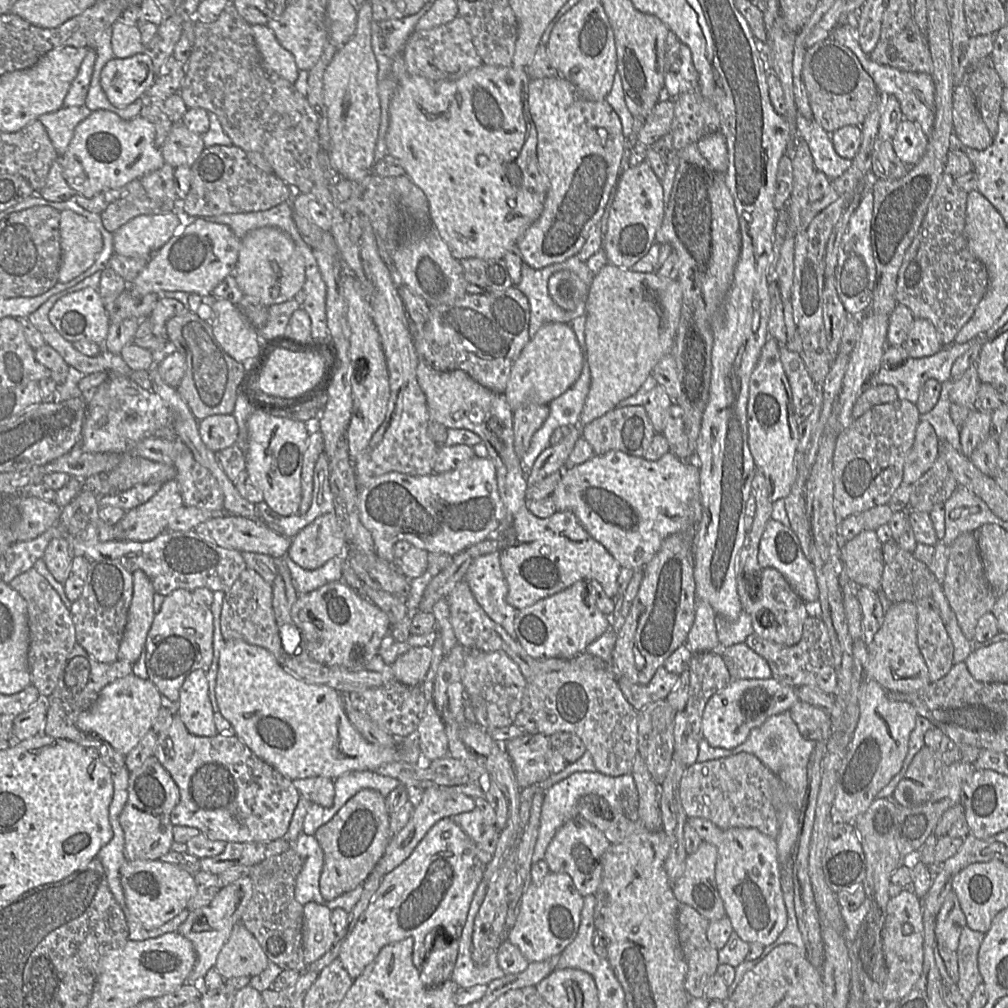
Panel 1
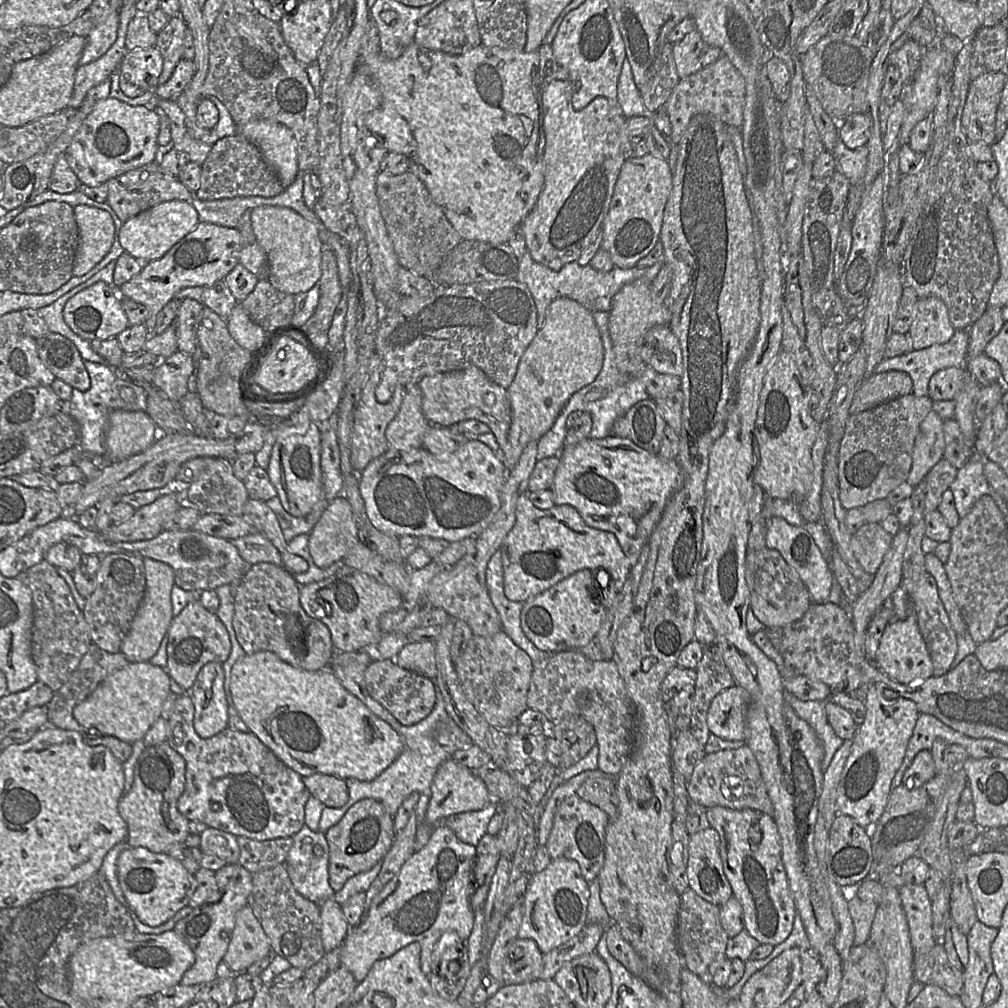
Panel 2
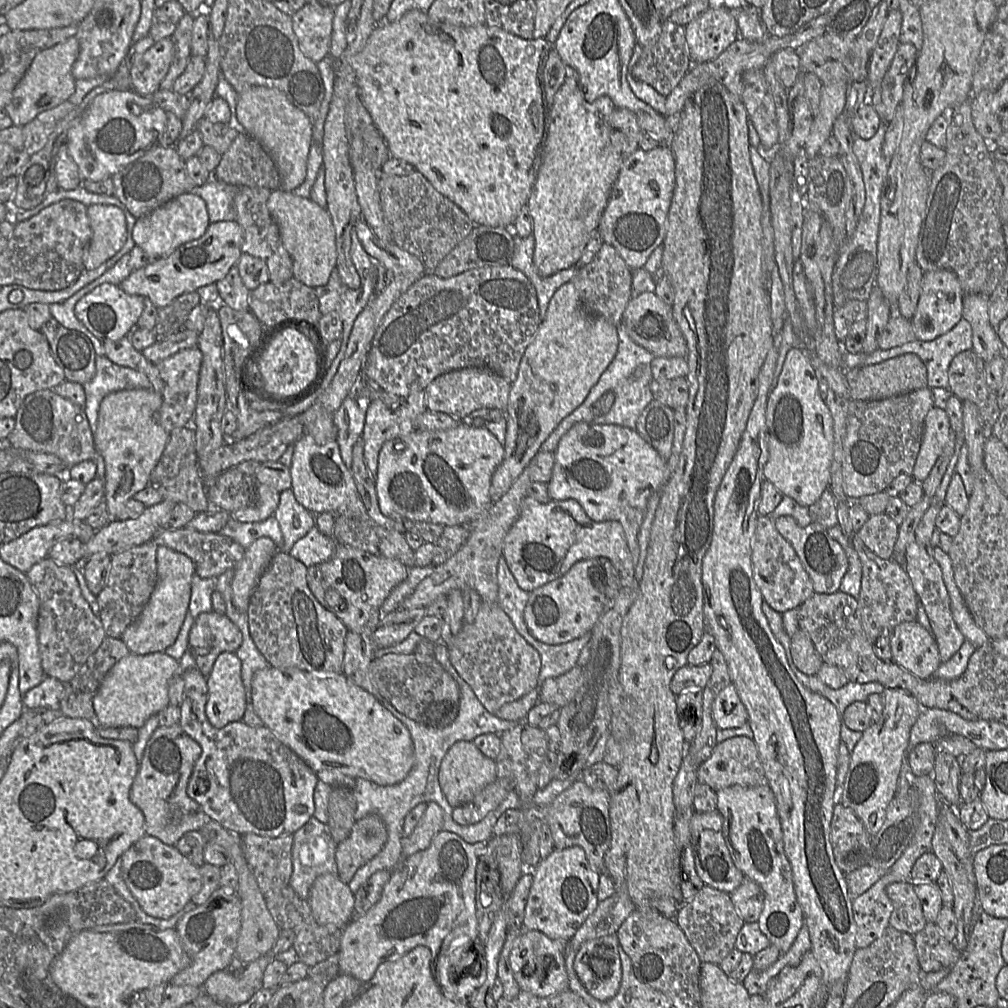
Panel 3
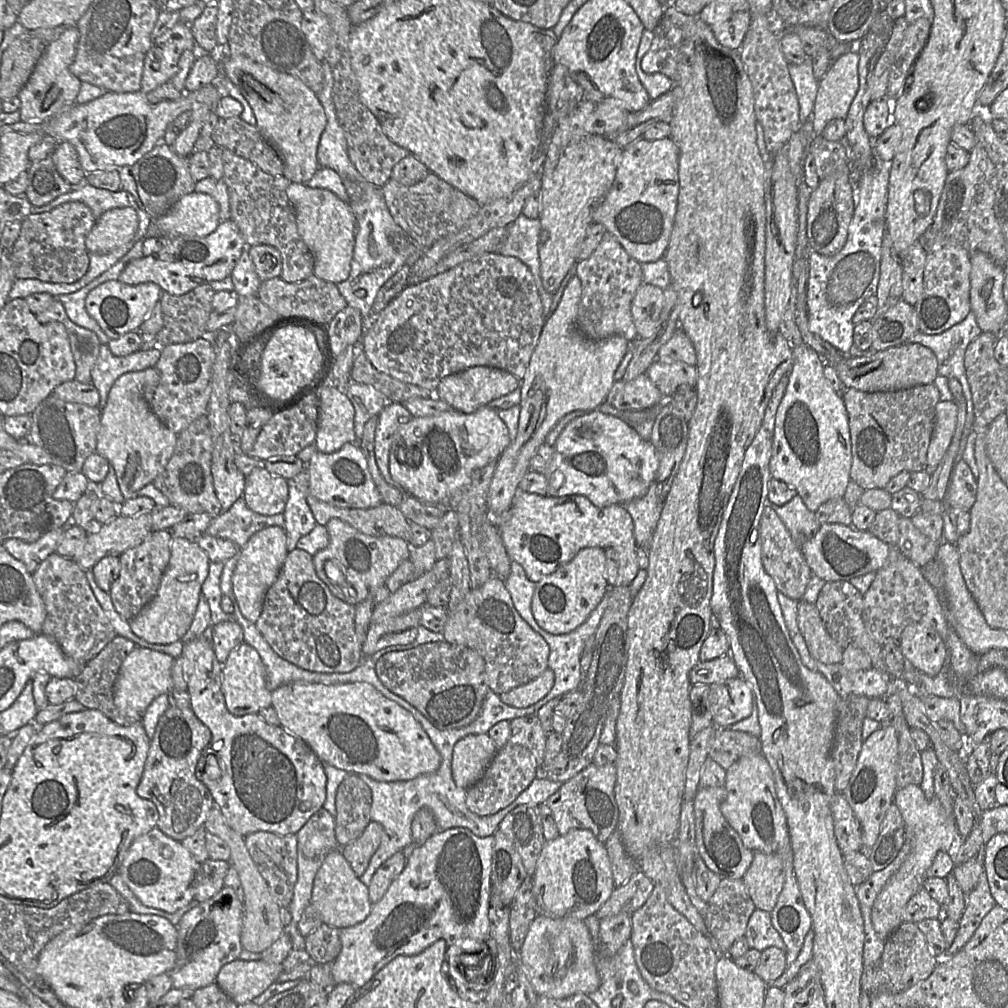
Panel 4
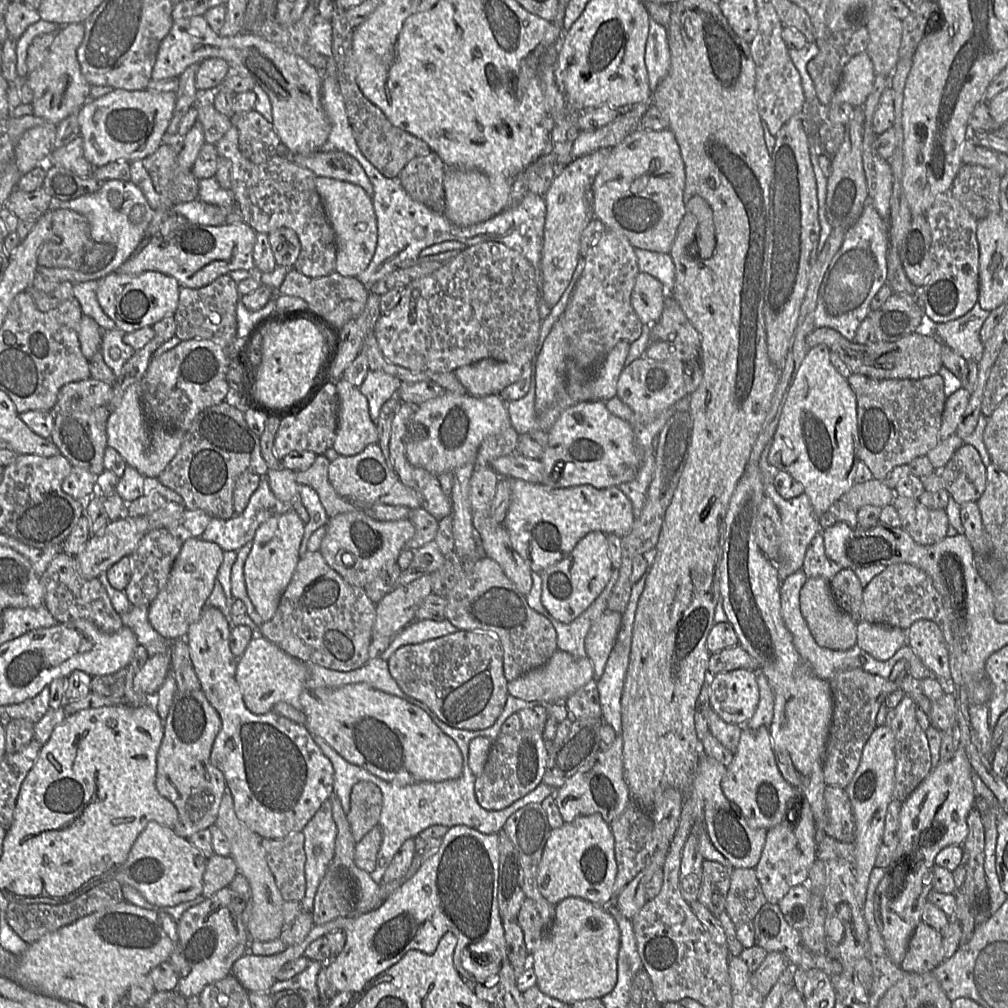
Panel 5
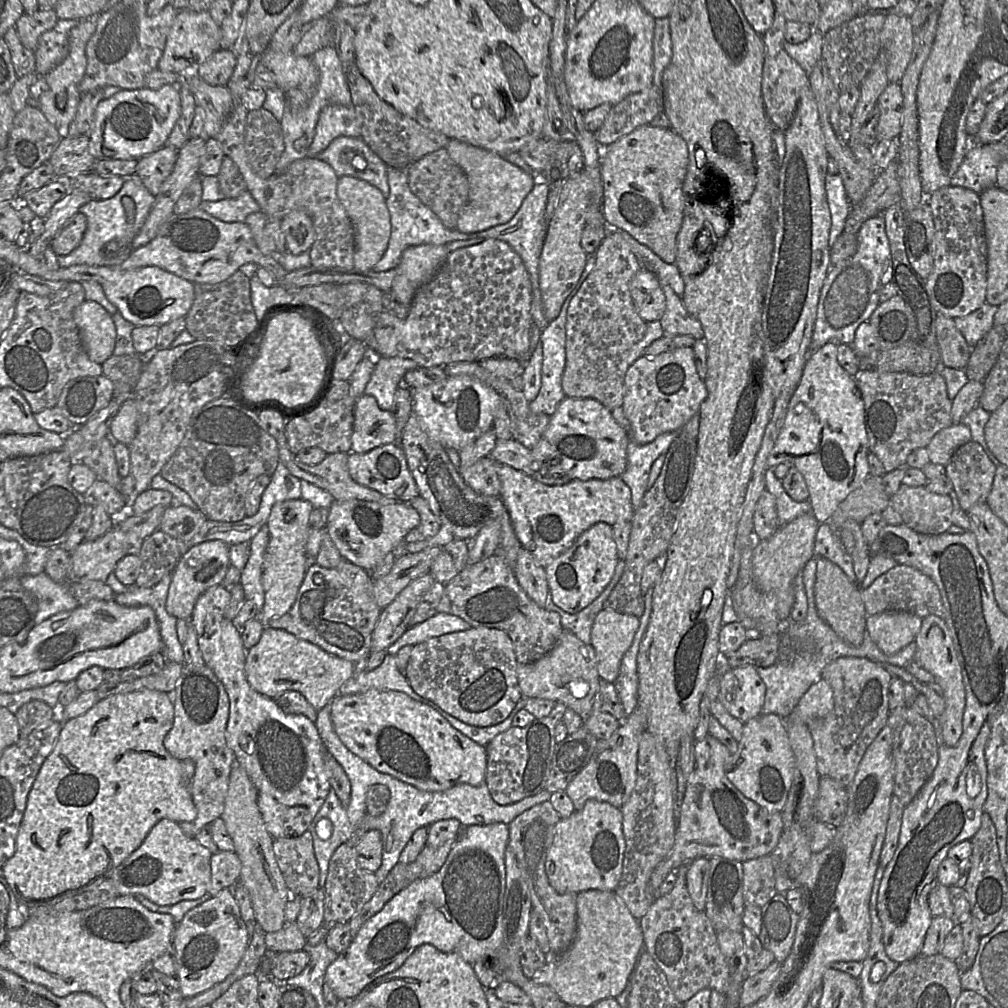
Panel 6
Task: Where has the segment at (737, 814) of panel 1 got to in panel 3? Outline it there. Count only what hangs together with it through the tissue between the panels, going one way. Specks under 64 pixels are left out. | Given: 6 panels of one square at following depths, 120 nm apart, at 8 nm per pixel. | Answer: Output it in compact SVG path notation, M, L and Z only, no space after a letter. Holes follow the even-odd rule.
M735 736L717 743L711 755L700 764L697 782L709 786L716 792L733 785L755 787L767 784L754 740L746 736Z

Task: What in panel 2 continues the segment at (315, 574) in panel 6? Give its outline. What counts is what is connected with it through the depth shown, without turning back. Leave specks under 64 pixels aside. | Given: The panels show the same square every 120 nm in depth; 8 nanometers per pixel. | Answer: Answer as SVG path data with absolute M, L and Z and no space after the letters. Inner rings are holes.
M260 562L255 565L250 565L241 578L240 582L234 587L234 615L232 620L232 625L235 631L236 639L240 646L247 654L255 653L258 651L271 651L295 668L306 670L306 671L318 671L318 670L331 670L334 672L336 666L341 666L340 663L336 663L334 658L336 657L336 652L332 643L331 633L328 627L318 619L310 617L300 604L300 588L301 586L296 581L294 575L289 572L282 565L278 566L272 563Z

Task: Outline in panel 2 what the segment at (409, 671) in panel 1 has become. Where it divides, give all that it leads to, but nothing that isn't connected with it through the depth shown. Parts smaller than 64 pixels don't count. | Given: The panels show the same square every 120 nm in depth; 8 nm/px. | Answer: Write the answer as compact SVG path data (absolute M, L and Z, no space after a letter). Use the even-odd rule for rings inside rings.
M411 641L395 658L398 666L434 679L437 675L436 646L433 642Z

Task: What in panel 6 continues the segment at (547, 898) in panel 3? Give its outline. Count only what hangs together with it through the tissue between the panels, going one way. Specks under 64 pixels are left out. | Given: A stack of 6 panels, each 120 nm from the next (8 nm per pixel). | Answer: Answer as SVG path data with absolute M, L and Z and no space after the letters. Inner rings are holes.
M597 800L587 801L583 809L559 820L545 861L548 881L556 892L615 891L622 874L626 847L622 823L620 808Z

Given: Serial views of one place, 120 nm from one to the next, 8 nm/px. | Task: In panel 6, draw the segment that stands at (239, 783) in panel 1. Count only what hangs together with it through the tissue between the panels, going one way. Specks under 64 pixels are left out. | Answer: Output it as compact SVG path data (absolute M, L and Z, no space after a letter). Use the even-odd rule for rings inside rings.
M218 585L215 587L212 587L208 589L206 592L204 592L198 601L196 602L195 608L193 610L190 622L193 625L193 627L196 630L197 633L197 639L198 639L198 645L199 649L202 653L204 664L209 667L214 674L217 676L217 678L221 681L223 684L226 693L229 698L229 717L226 727L226 743L228 747L233 751L235 755L235 760L237 763L241 765L242 768L246 771L247 775L251 779L252 783L257 789L258 792L258 798L257 798L257 804L259 807L259 810L261 812L265 827L268 831L268 833L274 838L295 838L297 836L302 835L305 833L309 826L318 813L320 807L324 803L326 797L329 794L329 791L331 789L330 785L330 779L328 777L328 771L325 763L325 751L326 748L319 736L317 727L315 725L315 722L311 721L309 718L303 715L295 715L295 714L287 714L285 713L276 703L274 699L271 699L265 695L262 695L255 691L247 681L246 673L245 673L245 660L246 660L246 649L243 646L241 633L236 629L234 624L225 618L225 610L229 606L232 598L231 589L227 589L223 587L222 585Z

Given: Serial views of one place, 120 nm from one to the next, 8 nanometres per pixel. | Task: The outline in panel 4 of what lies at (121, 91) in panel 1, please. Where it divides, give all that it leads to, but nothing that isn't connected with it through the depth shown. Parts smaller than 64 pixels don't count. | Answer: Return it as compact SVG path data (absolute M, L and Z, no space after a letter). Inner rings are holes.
M177 22L153 43L144 59L141 92L150 93L169 82L178 71L178 61L186 50L196 47L190 24Z

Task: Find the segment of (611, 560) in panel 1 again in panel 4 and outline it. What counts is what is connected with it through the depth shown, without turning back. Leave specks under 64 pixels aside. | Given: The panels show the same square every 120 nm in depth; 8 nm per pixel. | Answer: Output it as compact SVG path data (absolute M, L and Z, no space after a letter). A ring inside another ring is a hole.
M473 366L443 378L435 389L437 397L463 413L472 413L494 399L509 394L520 386L520 379L512 373L490 366ZM518 488L501 525L501 535L510 559L520 564L527 578L535 583L587 547L612 547L617 552L619 575L616 585L629 586L640 570L633 518L625 504L597 507L580 494L553 497Z

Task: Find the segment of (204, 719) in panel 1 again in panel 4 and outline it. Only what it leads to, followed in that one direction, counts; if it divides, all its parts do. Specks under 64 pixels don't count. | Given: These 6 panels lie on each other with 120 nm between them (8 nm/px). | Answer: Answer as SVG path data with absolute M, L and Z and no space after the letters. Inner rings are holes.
M242 642L233 649L222 664L221 690L225 705L234 716L257 714L261 709L271 707L272 691L266 685L266 672L259 653L252 646Z

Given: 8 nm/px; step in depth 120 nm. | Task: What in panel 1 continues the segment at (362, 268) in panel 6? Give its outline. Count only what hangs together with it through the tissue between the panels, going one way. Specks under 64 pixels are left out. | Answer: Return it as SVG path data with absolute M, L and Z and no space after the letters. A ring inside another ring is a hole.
M262 227L241 240L233 275L244 296L254 297L270 307L294 299L301 292L306 280L305 259L287 233L275 227Z

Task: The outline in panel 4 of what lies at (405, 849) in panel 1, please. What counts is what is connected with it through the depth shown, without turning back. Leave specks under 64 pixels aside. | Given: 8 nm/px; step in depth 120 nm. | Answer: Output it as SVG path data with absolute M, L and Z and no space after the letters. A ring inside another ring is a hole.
M488 734L467 735L453 747L451 772L457 787L469 789L483 776L497 752Z

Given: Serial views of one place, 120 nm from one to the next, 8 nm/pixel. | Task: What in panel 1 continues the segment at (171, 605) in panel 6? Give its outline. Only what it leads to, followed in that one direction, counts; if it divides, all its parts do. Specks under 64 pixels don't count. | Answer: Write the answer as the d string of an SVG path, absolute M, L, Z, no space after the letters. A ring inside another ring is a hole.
M136 570L133 573L133 595L118 650L118 659L131 664L139 660L156 614L155 594L153 584L147 575L142 570Z

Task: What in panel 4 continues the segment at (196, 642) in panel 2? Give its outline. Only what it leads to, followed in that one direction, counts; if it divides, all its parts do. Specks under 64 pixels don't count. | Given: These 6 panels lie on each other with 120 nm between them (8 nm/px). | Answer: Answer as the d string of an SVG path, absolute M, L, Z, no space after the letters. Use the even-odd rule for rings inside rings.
M235 620L223 621L209 628L209 639L221 664L227 660L230 652L243 642L243 638L243 629Z

